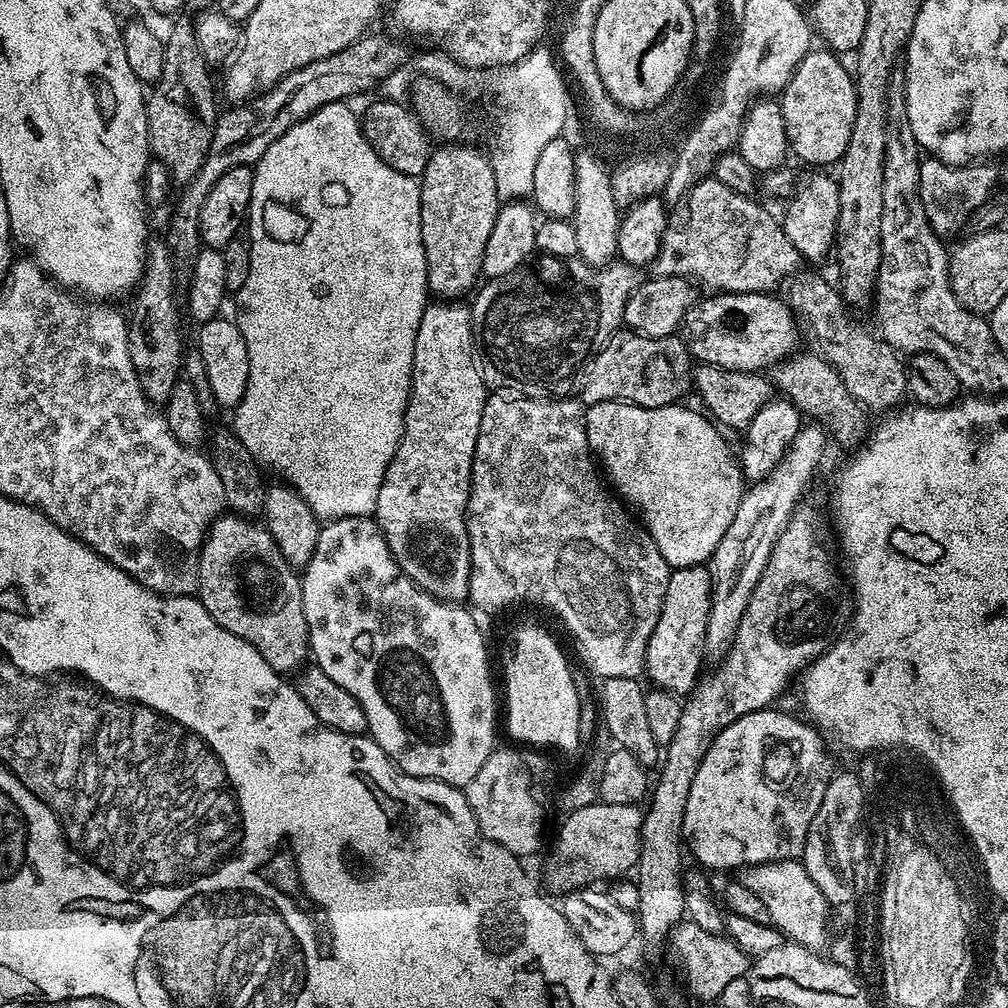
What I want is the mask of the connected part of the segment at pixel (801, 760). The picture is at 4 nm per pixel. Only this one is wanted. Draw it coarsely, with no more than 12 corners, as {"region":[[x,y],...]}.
{"region":[[784,712],[723,728],[682,836],[708,868],[800,860],[834,767]]}

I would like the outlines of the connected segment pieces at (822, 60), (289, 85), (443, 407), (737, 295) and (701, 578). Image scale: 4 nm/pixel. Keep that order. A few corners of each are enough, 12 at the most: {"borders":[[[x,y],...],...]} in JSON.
{"borders":[[[807,52],[779,93],[793,157],[835,165],[856,117],[854,76]],[[388,36],[286,74],[217,119],[183,185],[166,243],[202,247],[202,202],[226,170],[254,166],[322,106],[370,91],[403,62]],[[432,302],[374,519],[435,600],[468,600],[486,385],[472,313]],[[721,291],[682,325],[700,364],[764,370],[802,332],[767,291]],[[711,571],[668,577],[644,655],[665,692],[691,693],[701,675]]]}

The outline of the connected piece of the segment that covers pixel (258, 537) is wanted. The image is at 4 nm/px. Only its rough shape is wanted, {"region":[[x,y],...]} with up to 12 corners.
{"region":[[221,514],[198,599],[276,672],[309,659],[301,577],[263,523]]}

